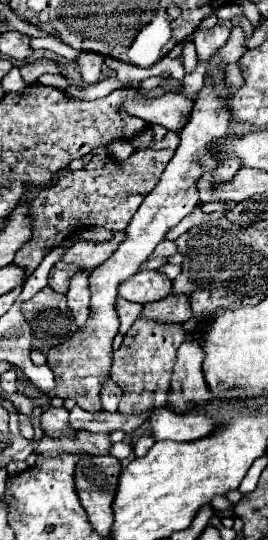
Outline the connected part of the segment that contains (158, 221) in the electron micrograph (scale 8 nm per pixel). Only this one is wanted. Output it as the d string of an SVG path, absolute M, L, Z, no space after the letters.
M209 65L205 87L199 91L195 107L191 111L191 121L181 131L181 143L169 161L167 169L161 175L159 185L145 197L143 205L133 215L127 231L127 239L117 247L117 251L95 269L95 273L89 275L89 289L91 289L91 313L89 321L83 331L77 331L71 339L65 343L49 349L47 353L47 365L53 369L57 385L51 393L45 393L47 397L77 397L77 395L99 395L103 377L111 373L111 343L119 329L119 317L115 309L115 301L119 297L119 285L127 279L139 273L141 265L147 261L147 257L155 251L155 247L165 241L165 235L199 205L199 193L197 193L197 179L201 177L199 167L195 161L203 161L207 169L211 169L213 161L209 157L203 157L209 149L209 143L221 139L227 133L227 105L225 99L231 95L231 91L223 85L223 69L217 69Z

